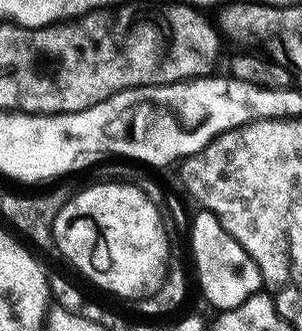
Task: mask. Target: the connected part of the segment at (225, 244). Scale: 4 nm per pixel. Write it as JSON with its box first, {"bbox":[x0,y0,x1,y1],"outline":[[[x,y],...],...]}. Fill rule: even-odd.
{"bbox":[192,211,261,310],"outline":[[[197,211],[192,220],[192,260],[200,279],[200,292],[216,310],[237,308],[261,291],[260,271],[250,254],[218,222],[212,212]]]}

